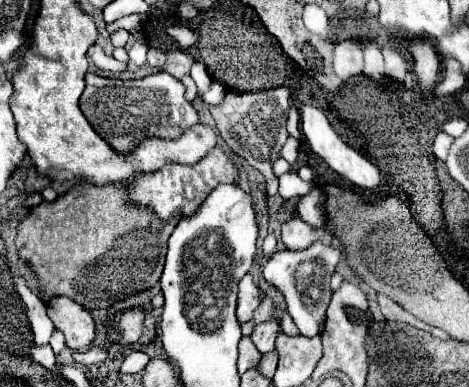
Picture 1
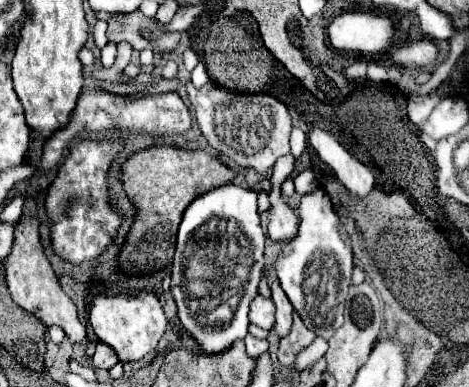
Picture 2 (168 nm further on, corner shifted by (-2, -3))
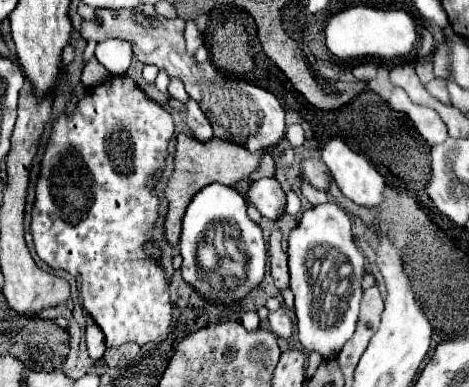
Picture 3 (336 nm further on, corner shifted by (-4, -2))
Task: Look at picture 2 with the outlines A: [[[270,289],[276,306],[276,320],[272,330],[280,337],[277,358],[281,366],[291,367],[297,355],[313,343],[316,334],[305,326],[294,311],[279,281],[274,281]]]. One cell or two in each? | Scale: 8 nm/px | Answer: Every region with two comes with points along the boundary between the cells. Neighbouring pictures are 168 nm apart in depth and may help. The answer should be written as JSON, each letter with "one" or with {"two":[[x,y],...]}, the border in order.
{"A":{"two":[[294,311],[291,314],[289,331],[280,337]]}}

